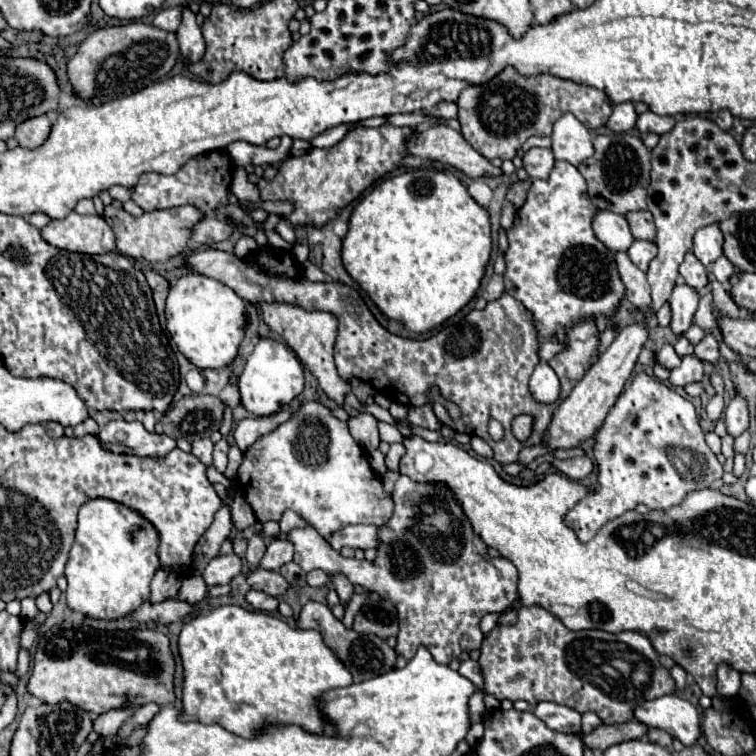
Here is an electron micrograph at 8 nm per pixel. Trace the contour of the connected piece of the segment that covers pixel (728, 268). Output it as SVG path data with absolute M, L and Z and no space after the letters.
M722 255L716 263L714 263L714 269L712 269L714 277L720 281L720 283L726 283L730 279L730 275L734 273L734 265Z

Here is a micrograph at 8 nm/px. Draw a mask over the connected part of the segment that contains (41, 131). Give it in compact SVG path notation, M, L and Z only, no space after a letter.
M46 115L26 119L16 127L18 143L22 147L28 147L28 149L34 149L34 147L42 145L42 141L46 141L48 133L50 133L50 121L48 121Z

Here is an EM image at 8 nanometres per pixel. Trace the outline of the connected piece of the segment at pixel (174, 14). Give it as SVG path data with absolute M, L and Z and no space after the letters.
M180 7L158 11L152 25L162 29L162 31L176 31L178 25L180 25Z

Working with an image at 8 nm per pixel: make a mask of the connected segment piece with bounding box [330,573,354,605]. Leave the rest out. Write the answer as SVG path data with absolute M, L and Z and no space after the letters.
M334 573L334 575L330 575L330 583L334 585L334 589L336 589L338 597L340 597L340 603L342 603L342 605L346 605L346 603L350 601L352 593L354 593L352 583L350 583L342 573Z

